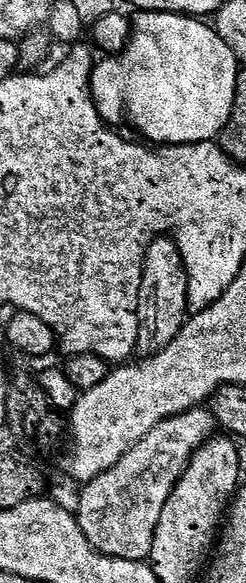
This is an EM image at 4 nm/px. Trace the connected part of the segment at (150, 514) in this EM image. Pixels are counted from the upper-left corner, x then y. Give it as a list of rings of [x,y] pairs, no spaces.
[[[198,406],[192,408],[190,412],[184,412],[178,416],[172,416],[170,420],[165,420],[159,426],[155,426],[155,430],[151,430],[151,434],[147,434],[147,438],[143,438],[143,442],[135,445],[125,457],[121,459],[111,470],[103,473],[99,479],[93,481],[92,484],[86,484],[80,489],[81,491],[81,512],[79,511],[79,519],[85,528],[85,531],[92,534],[94,543],[97,544],[102,551],[108,553],[109,556],[119,556],[124,560],[144,560],[148,561],[153,554],[153,547],[157,541],[157,528],[161,525],[161,512],[167,506],[167,502],[171,498],[171,494],[177,488],[177,483],[181,481],[181,476],[189,468],[189,461],[193,459],[199,449],[204,446],[209,439],[218,431],[219,423],[208,407]]]

